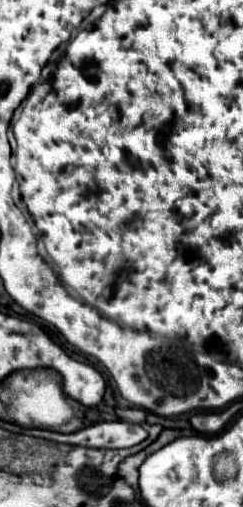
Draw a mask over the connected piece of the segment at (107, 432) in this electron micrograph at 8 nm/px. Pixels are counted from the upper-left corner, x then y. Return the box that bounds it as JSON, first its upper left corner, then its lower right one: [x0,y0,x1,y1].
[37,420,147,448]

